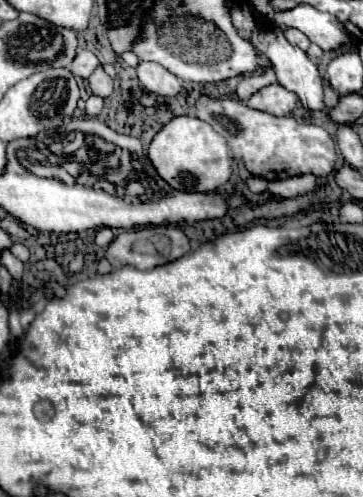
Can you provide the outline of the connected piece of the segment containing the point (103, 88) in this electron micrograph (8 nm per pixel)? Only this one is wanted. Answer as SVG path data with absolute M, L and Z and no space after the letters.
M99 66L95 68L95 72L89 76L89 90L91 94L95 96L101 96L101 98L107 98L113 94L113 80L105 74L105 70Z

